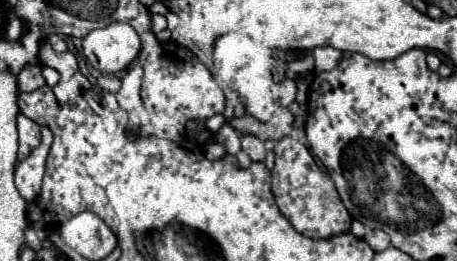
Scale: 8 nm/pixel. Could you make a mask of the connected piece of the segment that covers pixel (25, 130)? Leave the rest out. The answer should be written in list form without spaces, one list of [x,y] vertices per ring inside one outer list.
[[[19,116],[19,160],[23,160],[33,148],[39,146],[39,124]]]

